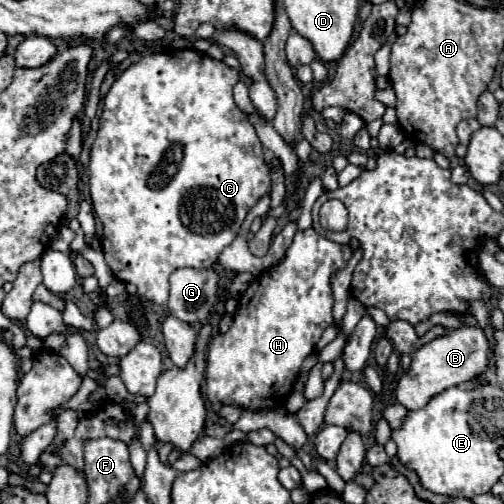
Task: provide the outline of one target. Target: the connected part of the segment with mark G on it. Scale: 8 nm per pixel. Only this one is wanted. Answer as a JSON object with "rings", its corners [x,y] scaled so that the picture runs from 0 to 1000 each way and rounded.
{"rings":[[[351,534],[339,546],[335,617],[367,641],[407,641],[435,593],[435,562],[423,534]]]}

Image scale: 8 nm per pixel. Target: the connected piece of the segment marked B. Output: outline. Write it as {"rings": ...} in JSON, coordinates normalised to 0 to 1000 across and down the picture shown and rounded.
{"rings":[[[931,621],[911,625],[911,637],[915,637],[911,653],[839,685],[819,704],[819,716],[808,728],[808,736],[792,748],[788,768],[784,768],[784,792],[804,812],[812,812],[812,815],[835,812],[847,804],[847,796],[859,784],[867,784],[899,764],[923,764],[938,748],[962,740],[962,732],[970,724],[970,677],[938,625],[931,625]]]}

